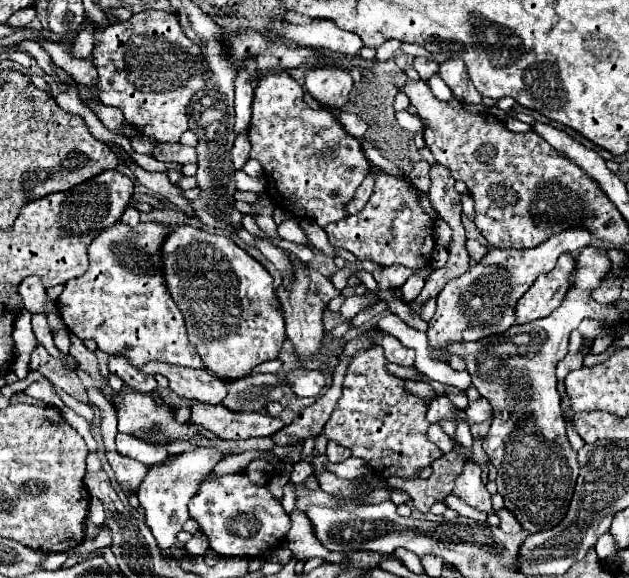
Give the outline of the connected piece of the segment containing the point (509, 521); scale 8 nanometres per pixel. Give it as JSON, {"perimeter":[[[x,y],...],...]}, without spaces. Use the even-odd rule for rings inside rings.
{"perimeter":[[[502,508],[502,510],[498,510],[496,514],[498,514],[500,520],[502,520],[500,530],[504,530],[504,532],[520,532],[520,530],[522,530],[522,524],[518,522],[518,518],[516,518],[508,508]]]}

